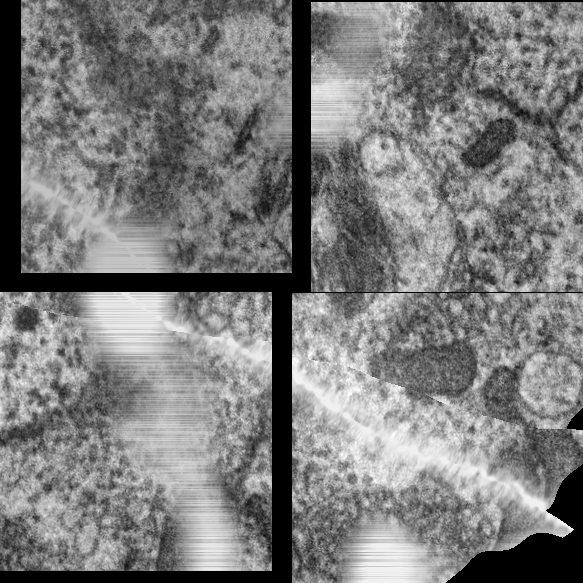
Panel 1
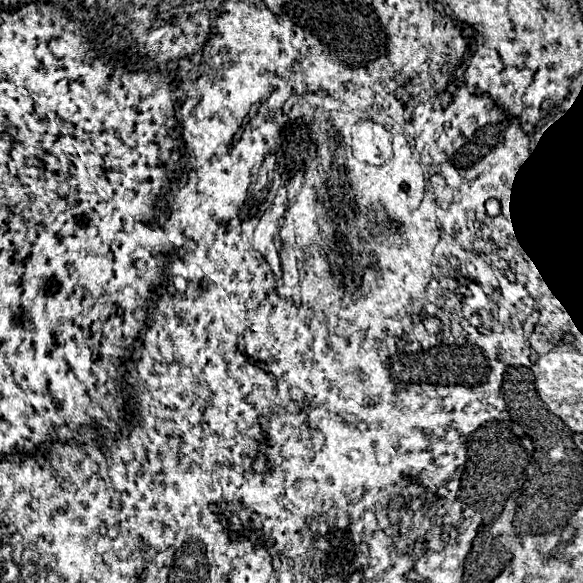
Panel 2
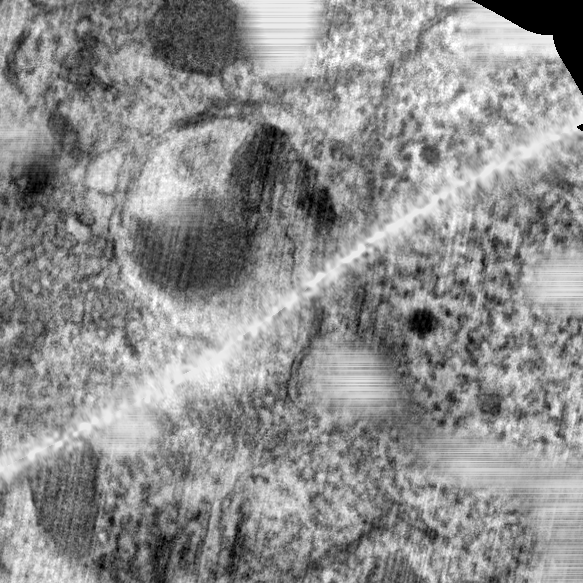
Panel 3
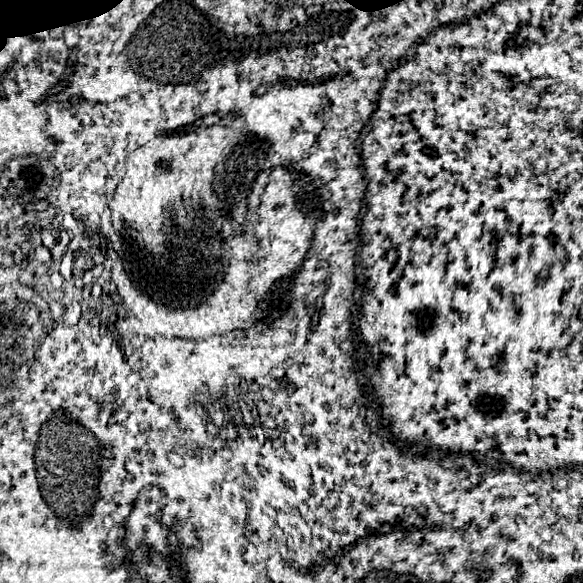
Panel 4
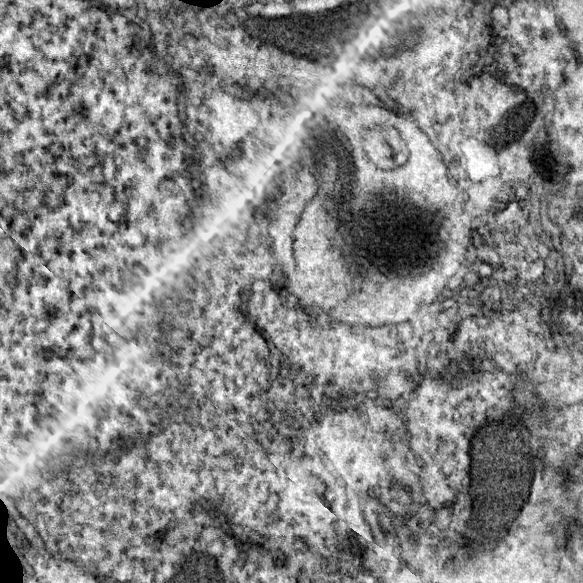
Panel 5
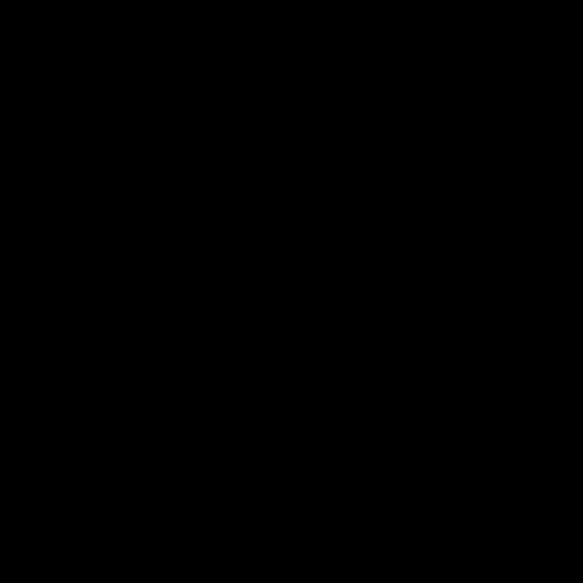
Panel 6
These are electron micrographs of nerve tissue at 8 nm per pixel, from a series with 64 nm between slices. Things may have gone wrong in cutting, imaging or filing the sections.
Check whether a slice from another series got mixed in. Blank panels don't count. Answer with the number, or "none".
none

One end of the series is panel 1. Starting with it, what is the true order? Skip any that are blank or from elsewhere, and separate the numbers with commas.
1, 2, 5, 3, 4

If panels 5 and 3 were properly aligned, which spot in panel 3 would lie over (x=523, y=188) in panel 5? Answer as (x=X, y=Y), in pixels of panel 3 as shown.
(x=61, y=200)

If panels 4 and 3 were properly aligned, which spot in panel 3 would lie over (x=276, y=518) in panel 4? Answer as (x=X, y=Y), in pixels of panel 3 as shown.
(x=271, y=528)

